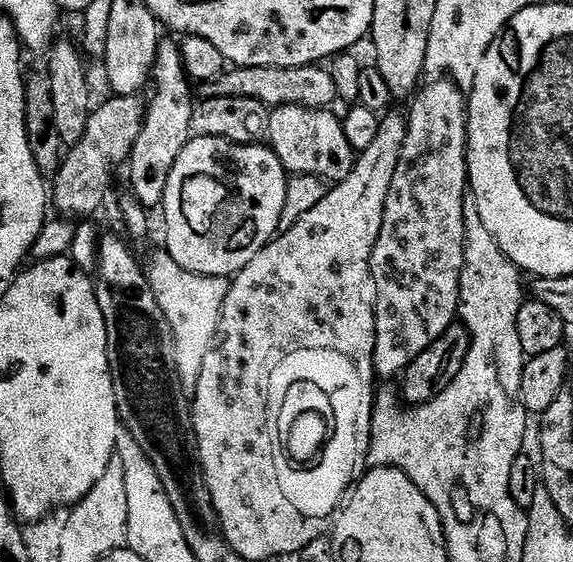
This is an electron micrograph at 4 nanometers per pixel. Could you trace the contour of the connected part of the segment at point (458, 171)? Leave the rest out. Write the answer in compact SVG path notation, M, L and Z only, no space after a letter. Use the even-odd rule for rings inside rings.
M441 79L445 81L433 81L430 85L422 84L416 90L415 96L412 98L409 113L407 112L407 135L403 143L403 151L399 163L395 167L395 175L391 179L391 191L387 195L387 203L383 211L383 227L379 231L379 239L373 248L371 255L371 271L375 279L375 287L377 288L377 338L375 339L375 347L373 348L373 368L376 376L393 377L404 374L405 369L419 355L423 355L423 351L427 351L427 347L431 347L431 343L435 343L435 339L439 339L439 335L443 335L443 331L447 331L447 327L451 327L458 320L458 305L460 303L460 275L461 269L465 265L465 247L467 238L465 238L465 201L467 205L467 97L461 89L449 79Z

